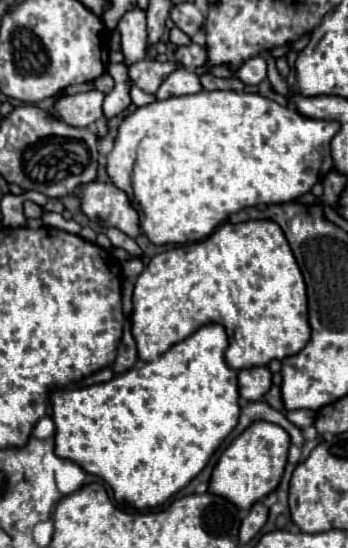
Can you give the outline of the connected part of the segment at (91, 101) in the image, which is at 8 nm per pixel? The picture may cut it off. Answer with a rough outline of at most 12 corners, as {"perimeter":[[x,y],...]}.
{"perimeter":[[99,90],[57,98],[51,114],[85,128],[103,116]]}

